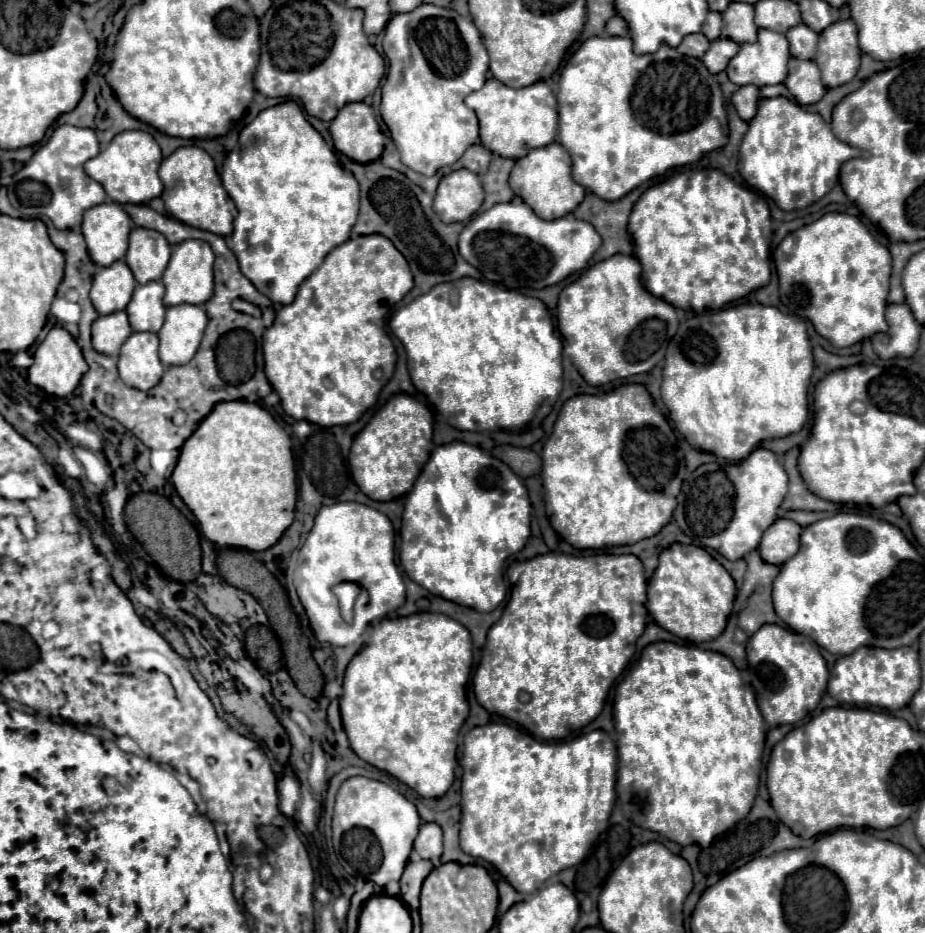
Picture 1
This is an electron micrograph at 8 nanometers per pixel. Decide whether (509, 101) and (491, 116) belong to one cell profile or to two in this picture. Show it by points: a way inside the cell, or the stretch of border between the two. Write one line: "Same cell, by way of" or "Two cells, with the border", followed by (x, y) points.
Same cell, by way of (502, 113)

